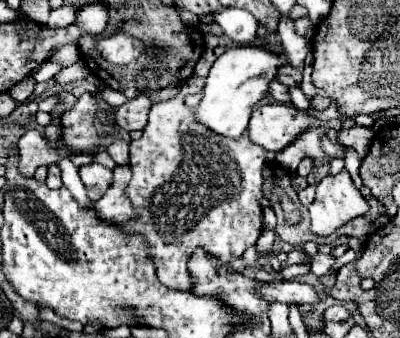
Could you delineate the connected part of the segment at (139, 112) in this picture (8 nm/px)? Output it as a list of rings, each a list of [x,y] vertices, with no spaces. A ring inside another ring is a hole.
[[[168,86],[155,95],[141,94],[134,100],[128,100],[124,106],[116,108],[116,124],[128,132],[130,130],[144,130],[144,126],[148,124],[148,112],[150,112],[152,104],[170,100],[176,94],[178,94],[178,86]]]

